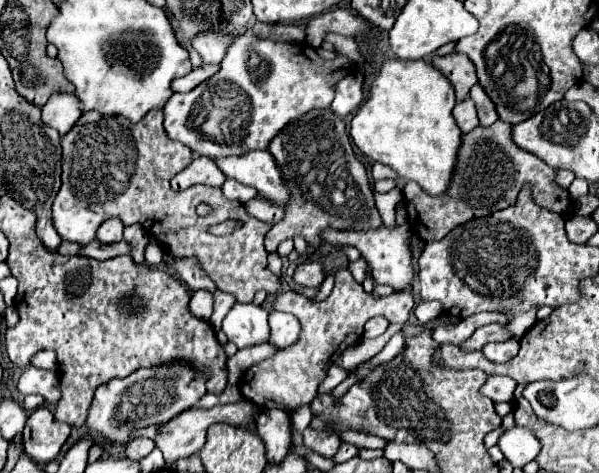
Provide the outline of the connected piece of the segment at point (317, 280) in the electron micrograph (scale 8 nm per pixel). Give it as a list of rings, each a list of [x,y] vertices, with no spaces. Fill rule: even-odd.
[[[308,260],[304,262],[302,266],[296,268],[296,274],[294,274],[294,282],[298,286],[308,286],[308,288],[318,288],[322,286],[326,274],[324,274],[324,266],[316,260]]]

